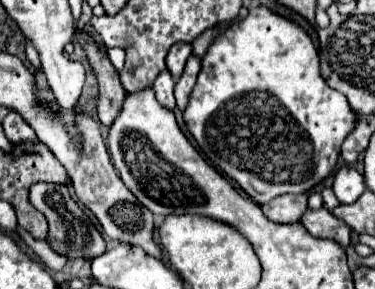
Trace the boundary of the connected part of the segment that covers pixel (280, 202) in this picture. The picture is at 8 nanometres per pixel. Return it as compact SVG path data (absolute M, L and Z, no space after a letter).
M282 194L274 200L270 200L270 204L262 204L260 210L264 212L264 216L272 222L278 224L290 224L290 222L298 222L300 216L304 214L304 210L308 208L306 204L306 194Z

